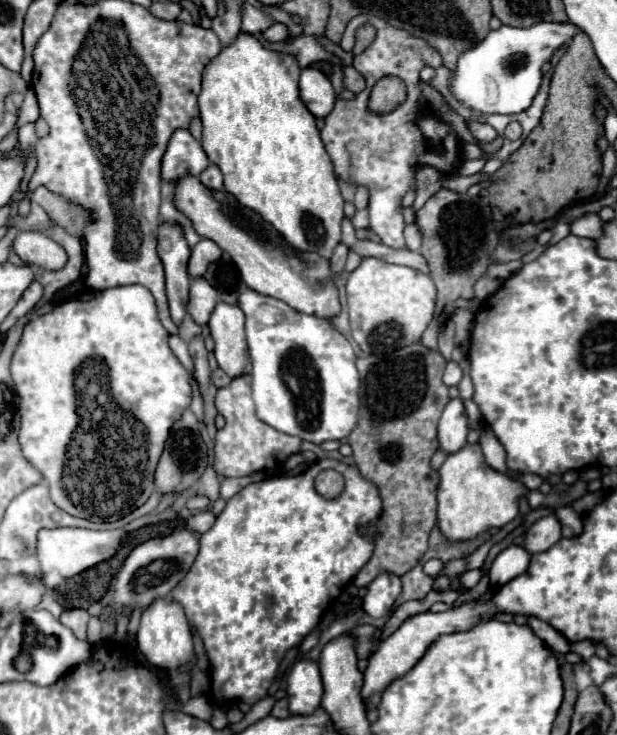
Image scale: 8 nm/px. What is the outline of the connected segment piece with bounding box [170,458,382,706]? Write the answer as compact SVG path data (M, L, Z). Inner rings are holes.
M322 458L296 476L284 474L266 478L260 484L248 484L228 500L214 526L202 534L200 554L190 572L170 592L170 596L184 606L188 622L196 626L204 642L210 660L214 702L244 700L252 706L266 696L286 650L298 646L318 626L324 602L328 610L332 600L340 596L342 586L346 588L354 574L372 558L376 534L358 534L358 528L376 524L380 514L382 498L374 482L362 478L356 466L334 458ZM326 468L344 476L344 492L332 500L326 500L314 488L316 476Z

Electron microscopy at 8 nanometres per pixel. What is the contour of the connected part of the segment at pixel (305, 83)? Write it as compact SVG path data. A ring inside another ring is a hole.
M304 68L300 74L300 96L316 118L326 118L336 102L332 82L318 68Z

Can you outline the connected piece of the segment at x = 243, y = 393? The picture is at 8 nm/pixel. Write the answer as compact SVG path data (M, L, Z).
M238 376L232 380L230 386L220 388L216 394L216 408L226 418L226 426L218 430L216 434L216 462L214 470L220 476L248 476L258 470L266 470L276 464L276 468L290 456L300 452L300 438L282 434L280 430L274 430L272 426L266 426L256 412L254 412L254 400L252 400L252 380L250 376Z

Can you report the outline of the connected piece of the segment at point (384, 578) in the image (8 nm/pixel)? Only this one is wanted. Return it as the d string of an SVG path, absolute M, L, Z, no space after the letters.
M380 574L378 578L374 578L374 582L368 586L368 594L364 596L364 612L372 618L382 618L386 616L396 598L402 592L402 584L400 578L394 574Z

